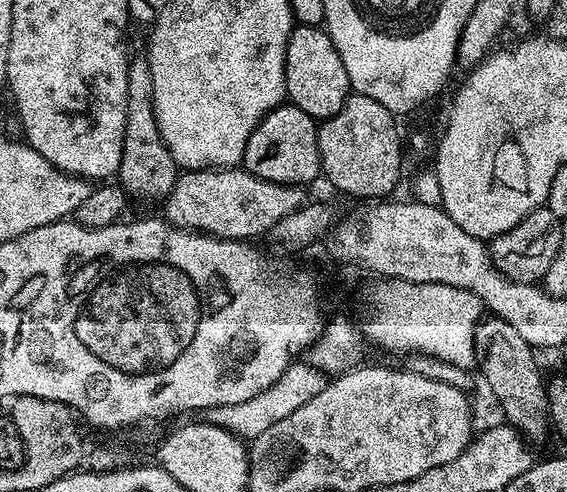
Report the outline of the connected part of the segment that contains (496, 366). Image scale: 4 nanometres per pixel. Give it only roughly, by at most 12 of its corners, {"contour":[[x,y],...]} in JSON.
{"contour":[[490,314],[474,354],[505,423],[527,441],[551,427],[535,349]]}

